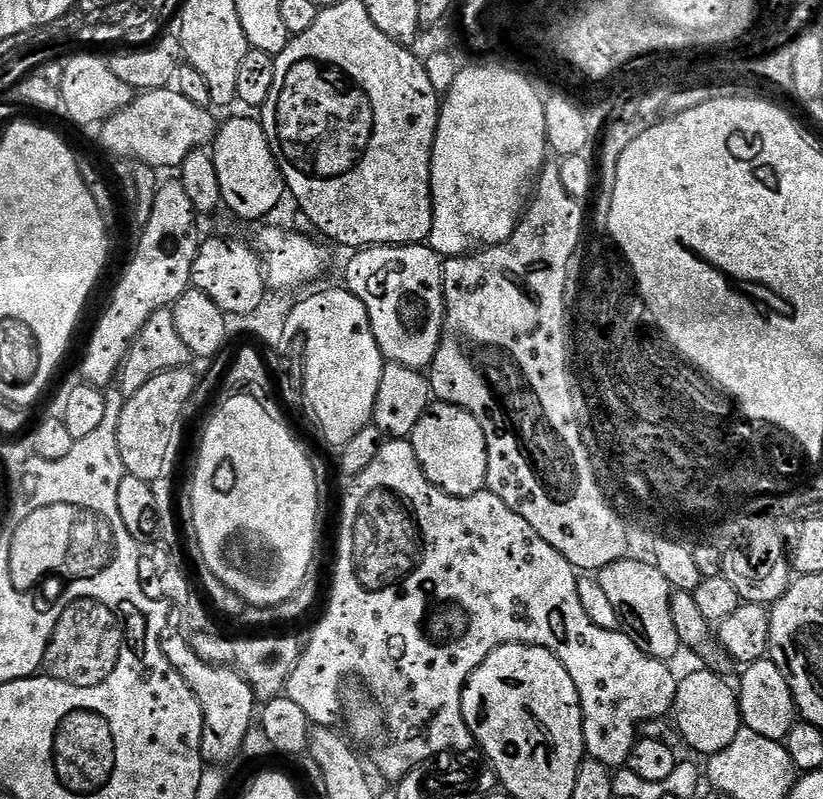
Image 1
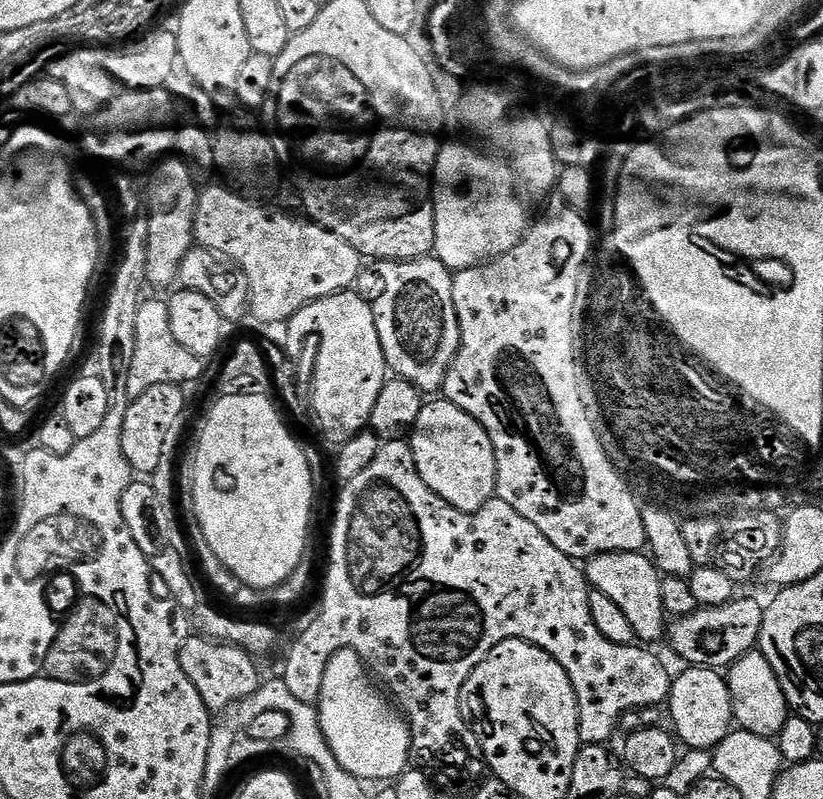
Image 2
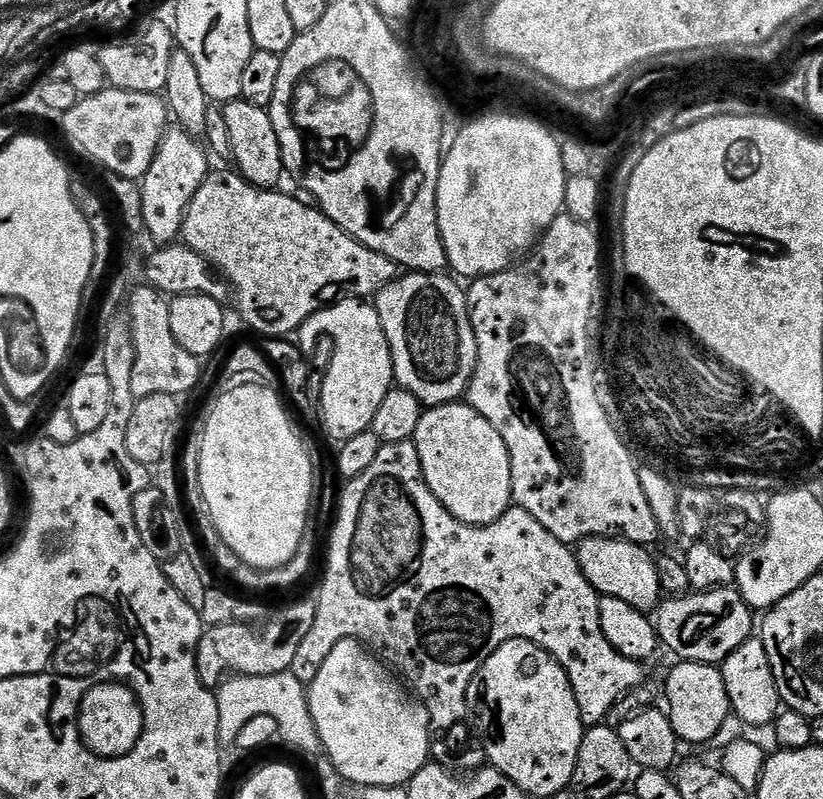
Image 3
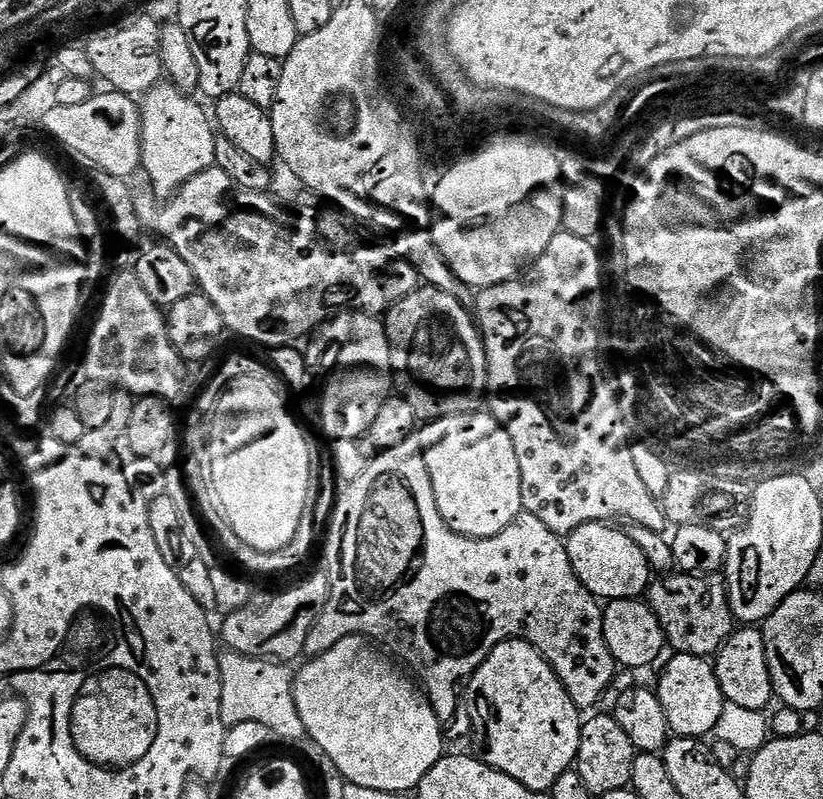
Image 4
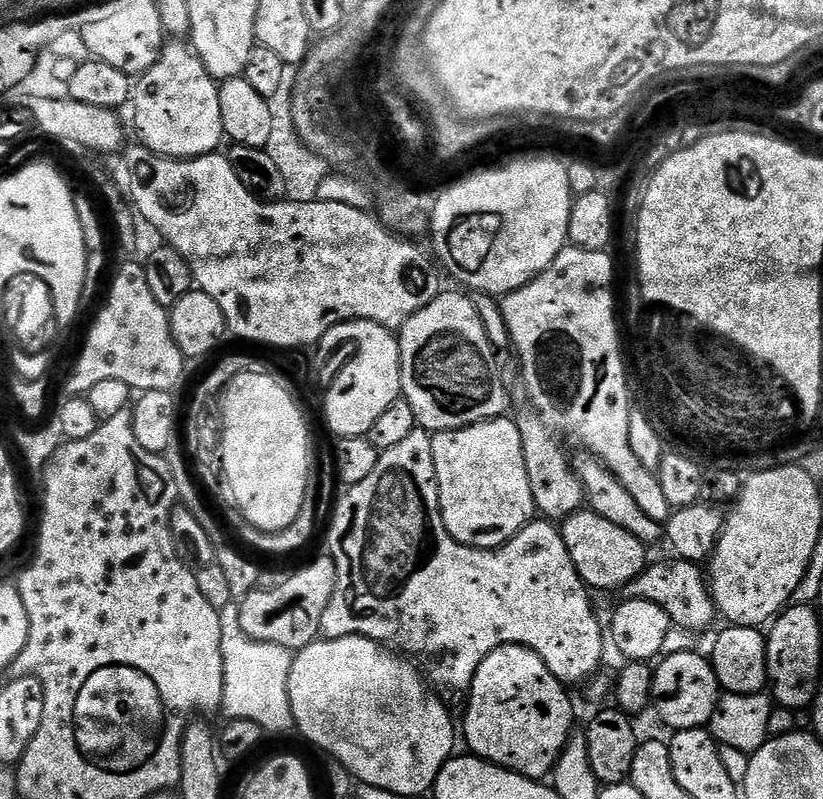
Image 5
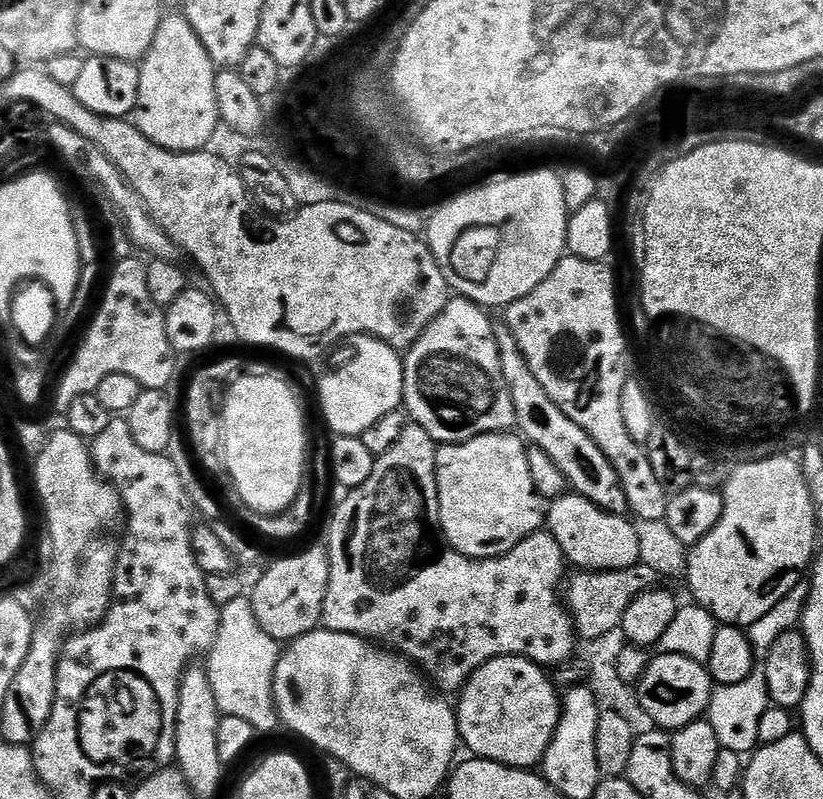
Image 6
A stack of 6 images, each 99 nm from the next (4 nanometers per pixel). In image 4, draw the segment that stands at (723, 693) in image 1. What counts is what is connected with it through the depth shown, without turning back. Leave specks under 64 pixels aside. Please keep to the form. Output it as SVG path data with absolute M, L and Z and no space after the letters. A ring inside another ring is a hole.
M676 654L660 676L658 695L668 727L676 736L708 738L713 735L722 717L725 698L718 686L715 667L705 657ZM709 735L709 736L708 736Z

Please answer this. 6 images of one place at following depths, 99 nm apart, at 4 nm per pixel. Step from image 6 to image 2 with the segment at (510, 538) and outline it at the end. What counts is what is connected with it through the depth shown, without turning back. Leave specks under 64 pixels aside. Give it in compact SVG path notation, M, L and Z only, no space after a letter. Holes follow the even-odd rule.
M432 398L421 407L415 424L410 429L410 443L414 462L422 482L438 494L450 506L463 512L477 512L482 510L496 496L496 459L494 446L486 434L486 430L470 414L466 414L458 406L454 406L443 398Z

